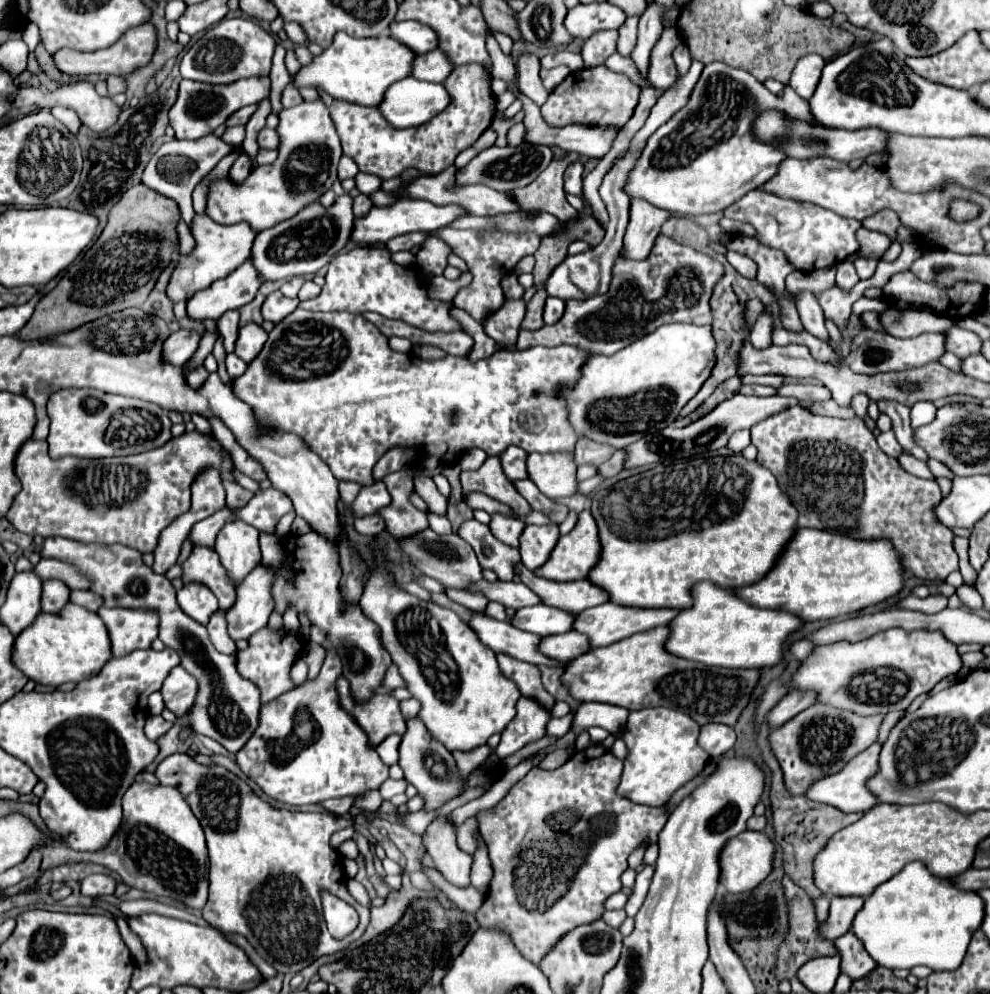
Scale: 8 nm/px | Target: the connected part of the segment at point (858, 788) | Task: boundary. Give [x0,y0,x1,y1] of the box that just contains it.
[805,743,881,813]

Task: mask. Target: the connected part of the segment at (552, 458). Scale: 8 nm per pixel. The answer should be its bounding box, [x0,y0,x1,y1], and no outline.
[527,453,577,499]

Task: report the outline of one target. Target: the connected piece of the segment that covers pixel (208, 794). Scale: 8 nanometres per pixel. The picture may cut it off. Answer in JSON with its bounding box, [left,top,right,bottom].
[155,753,369,971]

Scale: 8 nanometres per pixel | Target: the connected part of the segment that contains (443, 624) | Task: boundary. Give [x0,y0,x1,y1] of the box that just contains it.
[359,569,521,751]

